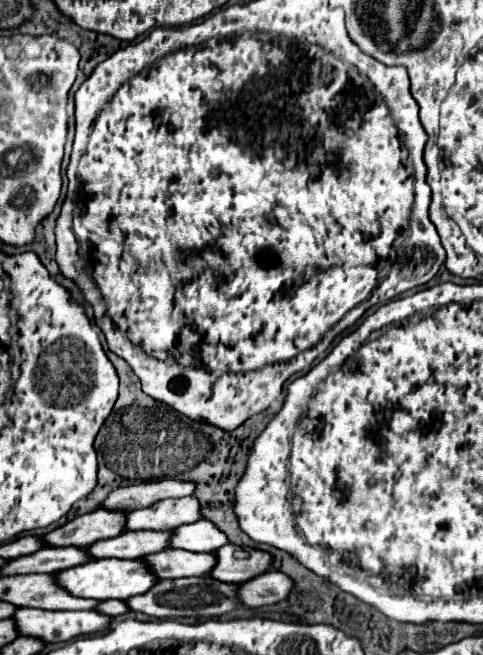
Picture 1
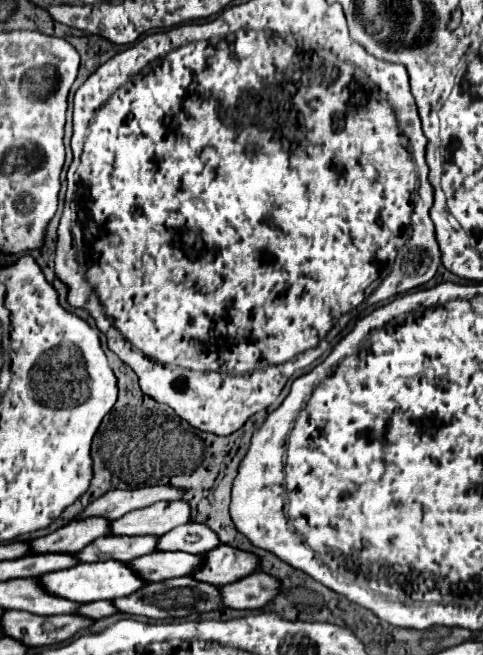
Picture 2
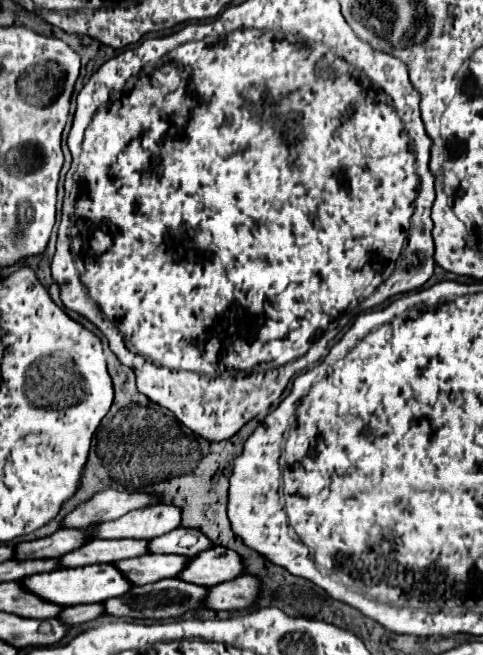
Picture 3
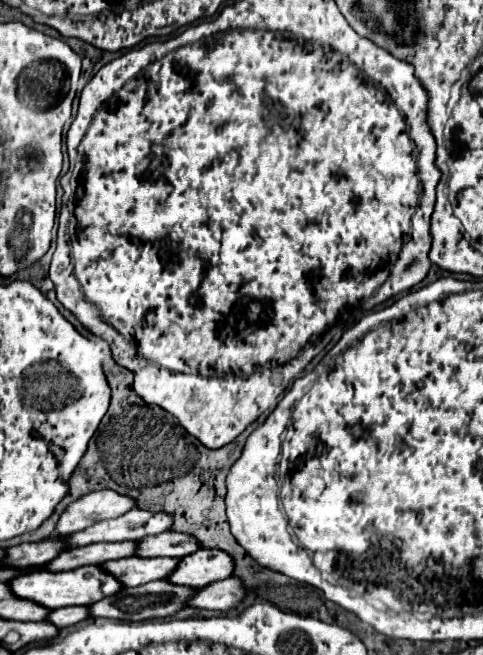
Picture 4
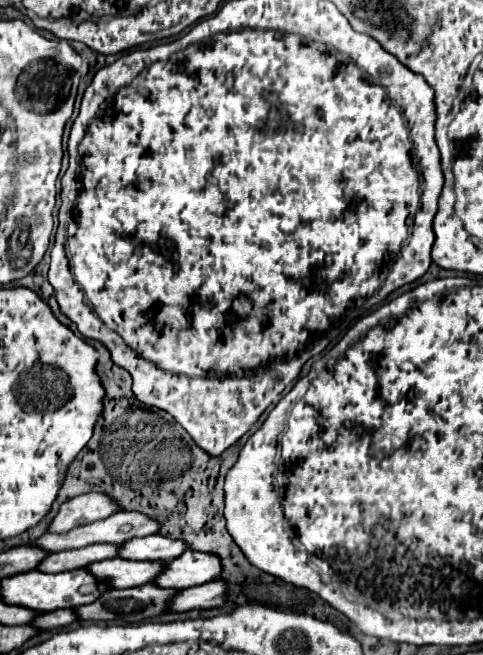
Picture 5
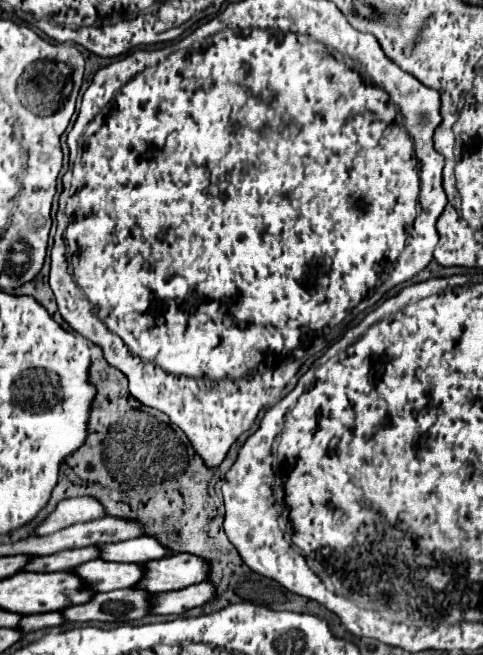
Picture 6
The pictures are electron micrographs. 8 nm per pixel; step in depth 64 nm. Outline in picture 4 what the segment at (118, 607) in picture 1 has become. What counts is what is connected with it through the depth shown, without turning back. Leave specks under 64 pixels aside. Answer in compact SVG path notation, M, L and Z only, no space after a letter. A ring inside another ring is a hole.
M84 606L84 608L58 608L54 610L48 620L54 622L58 628L68 628L68 626L74 626L78 622L84 622L84 620L90 620L90 608Z

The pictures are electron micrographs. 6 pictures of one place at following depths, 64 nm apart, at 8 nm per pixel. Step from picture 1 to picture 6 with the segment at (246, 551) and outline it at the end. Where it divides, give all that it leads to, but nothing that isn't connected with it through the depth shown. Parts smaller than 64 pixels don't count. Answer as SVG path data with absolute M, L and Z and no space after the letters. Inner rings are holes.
M188 552L172 554L162 560L152 560L146 564L146 574L140 580L138 588L146 588L148 592L170 592L182 590L192 584L200 584L208 578L208 562L200 560L200 556L192 556Z

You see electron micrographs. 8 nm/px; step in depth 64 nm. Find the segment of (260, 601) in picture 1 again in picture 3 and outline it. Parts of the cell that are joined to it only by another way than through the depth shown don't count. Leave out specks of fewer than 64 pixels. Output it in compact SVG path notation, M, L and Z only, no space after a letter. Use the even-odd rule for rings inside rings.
M238 576L236 580L222 582L210 588L206 606L212 610L244 610L252 608L260 596L260 586L252 576Z

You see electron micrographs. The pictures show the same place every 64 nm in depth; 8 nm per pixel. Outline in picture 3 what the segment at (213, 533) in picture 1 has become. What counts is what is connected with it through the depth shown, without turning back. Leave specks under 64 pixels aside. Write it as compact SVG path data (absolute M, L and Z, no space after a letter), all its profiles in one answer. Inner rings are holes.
M174 528L172 532L166 532L164 536L158 536L150 542L150 550L158 554L182 554L182 556L198 556L206 548L212 548L214 544L210 538L200 532L198 528Z

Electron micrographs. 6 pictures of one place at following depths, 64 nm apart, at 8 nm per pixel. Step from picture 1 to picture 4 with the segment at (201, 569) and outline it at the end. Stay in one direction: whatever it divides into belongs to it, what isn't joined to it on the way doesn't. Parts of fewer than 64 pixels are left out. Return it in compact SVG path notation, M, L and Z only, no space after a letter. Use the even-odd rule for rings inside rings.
M130 556L128 560L110 560L104 564L124 586L140 586L152 580L164 580L178 568L178 558L140 558Z

